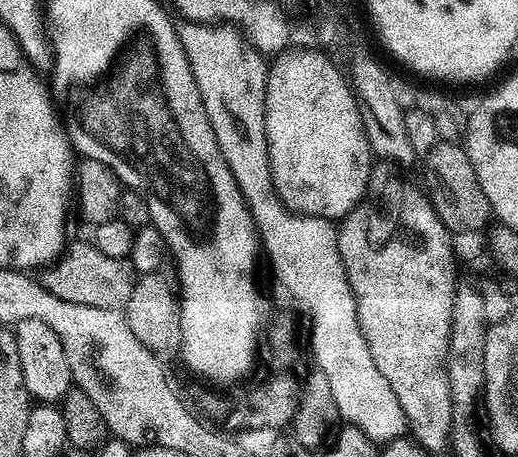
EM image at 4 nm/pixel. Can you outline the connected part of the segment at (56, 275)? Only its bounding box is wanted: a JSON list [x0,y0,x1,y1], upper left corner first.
[41,242,137,311]

